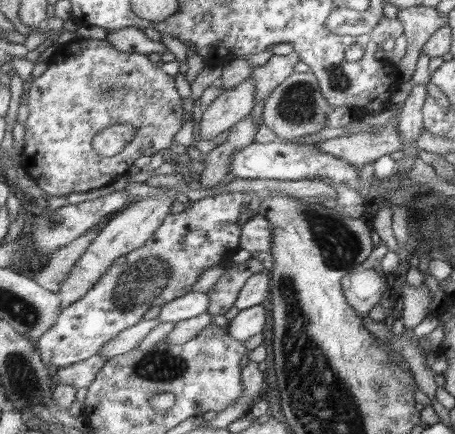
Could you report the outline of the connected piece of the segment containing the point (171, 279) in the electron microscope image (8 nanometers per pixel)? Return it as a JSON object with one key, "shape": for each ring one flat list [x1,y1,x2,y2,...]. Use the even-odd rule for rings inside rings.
{"shape":[[220,192,214,197,205,197,192,203,190,208,176,215,169,214,154,235,138,249,116,258,98,283,78,303,71,303,62,309,58,321,46,330,44,335,37,339,38,352,42,353,42,360,54,370,61,367,73,366,93,358,109,343,117,337,121,331,136,326,143,319,143,315,151,307,164,306,173,299,180,298,193,291,194,282,208,267,218,265,220,259,226,257,226,253,238,249,240,239,240,213,242,207,247,205,249,196,243,192]]}

